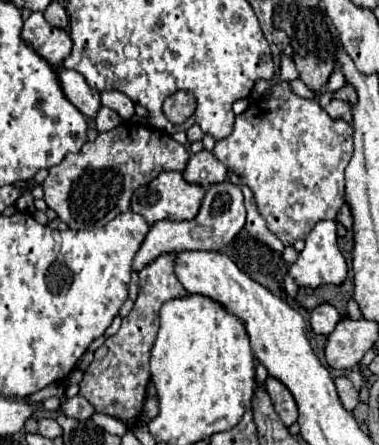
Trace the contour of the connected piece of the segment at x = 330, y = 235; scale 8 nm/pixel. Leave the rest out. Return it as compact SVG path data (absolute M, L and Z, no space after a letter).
M322 220L312 228L304 250L298 254L298 260L290 264L288 272L298 286L308 288L344 282L348 266L338 250L334 220Z

